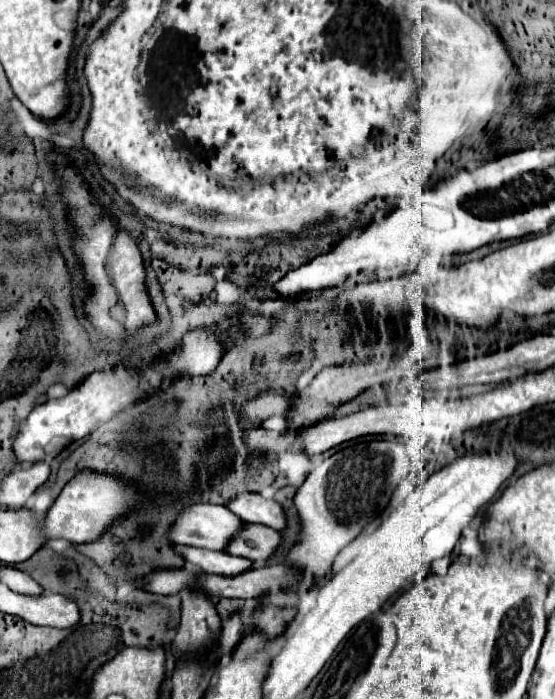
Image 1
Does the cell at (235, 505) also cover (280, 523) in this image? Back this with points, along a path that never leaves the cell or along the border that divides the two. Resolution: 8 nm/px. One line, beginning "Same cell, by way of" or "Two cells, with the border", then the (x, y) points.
Same cell, by way of (258, 510)

